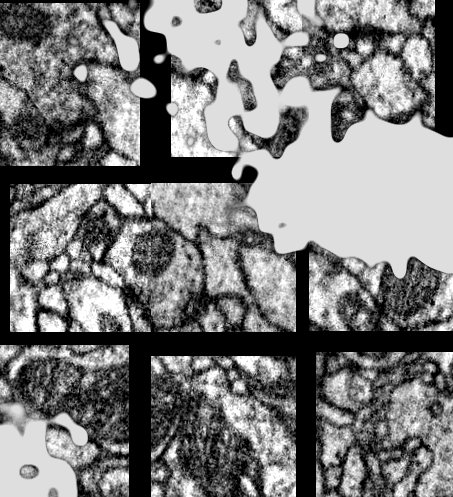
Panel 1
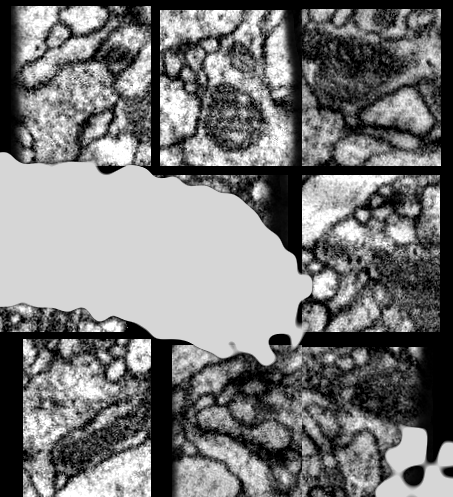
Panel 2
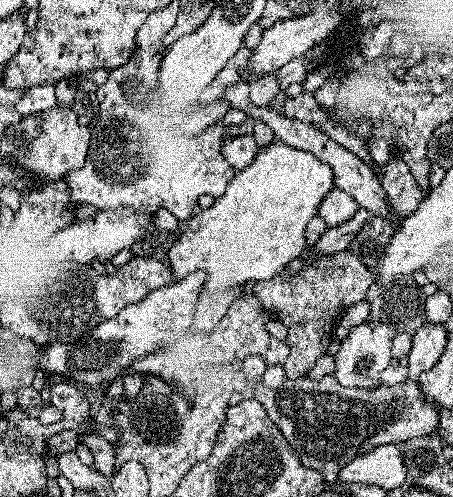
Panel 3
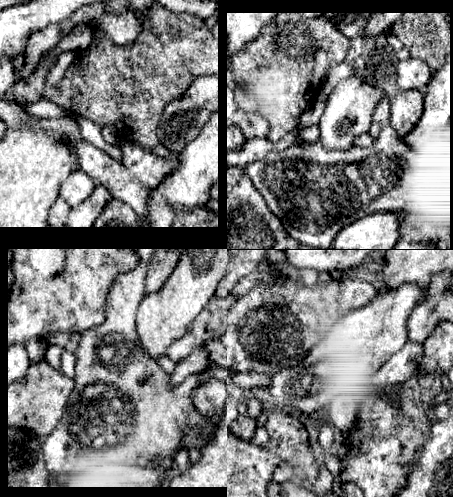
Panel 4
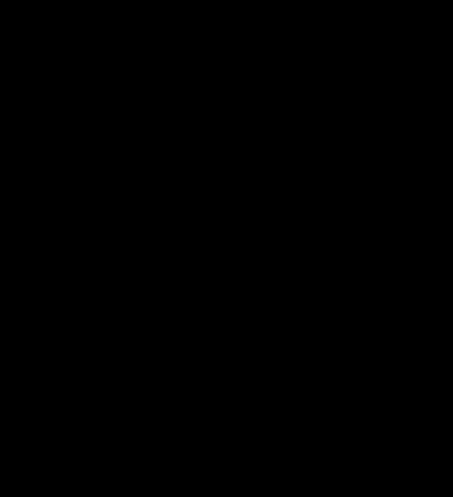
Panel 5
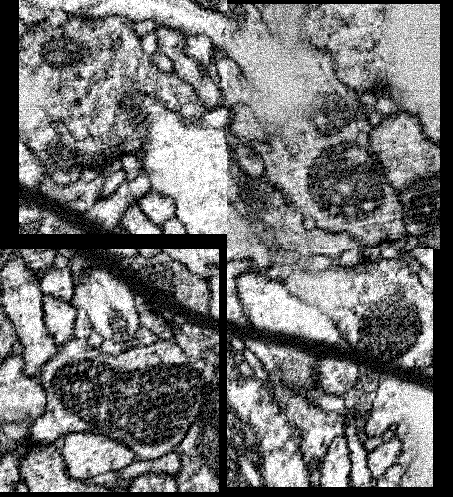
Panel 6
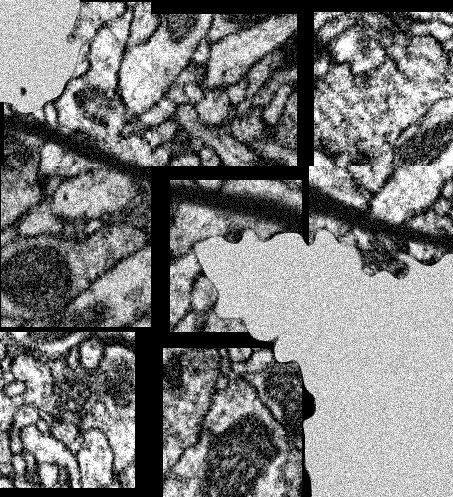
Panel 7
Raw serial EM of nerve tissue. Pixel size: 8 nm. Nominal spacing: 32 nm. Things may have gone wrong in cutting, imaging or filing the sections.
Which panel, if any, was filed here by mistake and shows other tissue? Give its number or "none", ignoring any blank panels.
none

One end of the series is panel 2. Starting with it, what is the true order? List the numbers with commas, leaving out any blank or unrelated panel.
2, 3, 7, 4, 6, 1

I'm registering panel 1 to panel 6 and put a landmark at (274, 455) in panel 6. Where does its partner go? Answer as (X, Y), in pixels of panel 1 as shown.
(270, 469)

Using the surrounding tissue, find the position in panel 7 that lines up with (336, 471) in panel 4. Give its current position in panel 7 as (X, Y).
(81, 417)

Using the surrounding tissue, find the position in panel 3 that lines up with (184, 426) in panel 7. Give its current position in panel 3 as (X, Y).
(195, 437)

